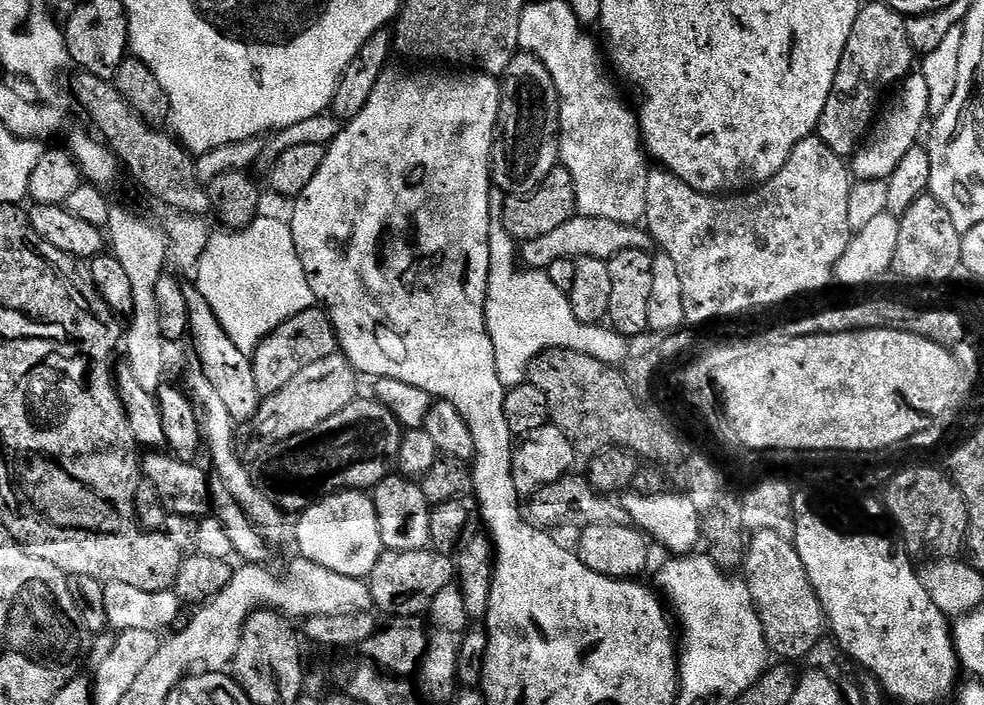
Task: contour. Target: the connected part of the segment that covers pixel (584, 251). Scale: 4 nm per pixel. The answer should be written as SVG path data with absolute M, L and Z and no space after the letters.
M577 214L572 219L562 222L562 226L550 230L550 234L542 234L542 238L523 241L518 256L525 268L547 270L550 262L558 262L558 258L598 258L609 261L614 254L622 254L622 250L652 252L653 248L653 238L643 227L610 222L610 218L590 218Z

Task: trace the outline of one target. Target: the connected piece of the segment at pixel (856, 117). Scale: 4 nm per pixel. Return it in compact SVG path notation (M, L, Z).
M886 2L865 3L861 7L858 18L854 22L854 30L850 30L850 42L846 42L846 50L840 59L834 86L830 90L830 98L826 98L826 110L822 110L818 129L821 142L830 146L830 150L834 150L834 154L848 158L855 153L877 119L878 109L881 107L880 99L883 98L884 91L891 84L899 85L904 77L913 71L914 53L910 38L906 34L904 21L905 17L901 16L899 12L895 12Z

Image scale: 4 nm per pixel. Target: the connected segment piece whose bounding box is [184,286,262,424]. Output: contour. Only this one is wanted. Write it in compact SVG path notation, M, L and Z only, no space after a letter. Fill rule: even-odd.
M195 286L185 287L186 306L188 307L188 336L192 340L192 348L196 351L196 362L217 391L232 420L235 423L248 423L260 408L261 394L254 383L254 372L251 357L238 350L234 342L230 342L230 331L218 318L214 318L214 310L210 310L210 302L202 298Z

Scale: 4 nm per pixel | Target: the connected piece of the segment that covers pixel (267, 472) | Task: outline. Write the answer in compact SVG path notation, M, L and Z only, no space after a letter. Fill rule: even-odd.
M357 398L350 402L350 406L338 410L338 414L330 414L326 422L318 422L314 430L306 430L306 434L292 436L271 448L263 457L264 465L260 468L260 474L258 472L259 488L284 514L289 512L299 514L305 508L315 504L317 500L333 496L336 492L371 490L378 482L393 475L400 458L401 435L402 429L399 422L390 410L386 410L384 404L375 398L369 398L369 400Z

